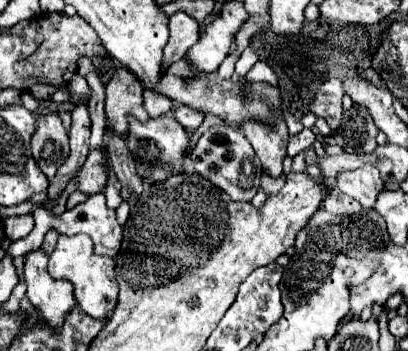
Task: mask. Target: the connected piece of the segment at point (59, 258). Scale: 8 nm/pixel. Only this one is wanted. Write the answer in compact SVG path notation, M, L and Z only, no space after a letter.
M85 234L59 236L55 252L49 256L49 274L53 280L69 280L75 286L75 300L79 308L91 318L109 318L117 306L115 260L93 254L93 242Z

